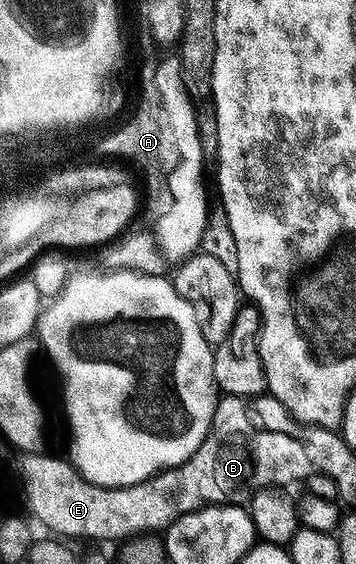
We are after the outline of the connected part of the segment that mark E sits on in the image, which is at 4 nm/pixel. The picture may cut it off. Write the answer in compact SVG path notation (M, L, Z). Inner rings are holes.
M28 452L20 462L20 478L24 481L24 498L32 509L31 517L45 526L45 531L64 540L72 538L93 538L96 542L116 542L127 540L138 534L164 532L190 509L190 492L186 480L177 468L165 470L155 478L147 478L133 486L99 486L86 480L67 457L55 458L45 452Z

